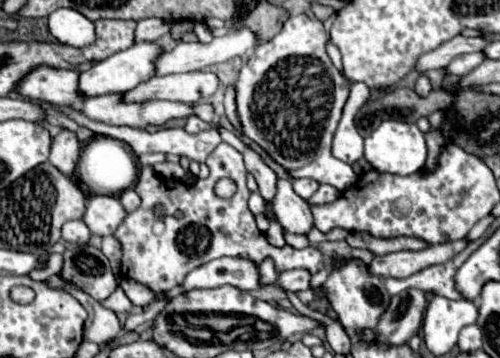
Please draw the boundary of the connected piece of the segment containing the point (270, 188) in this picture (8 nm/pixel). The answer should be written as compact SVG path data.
M246 148L244 152L244 164L246 168L254 174L256 182L258 182L258 192L262 194L262 198L266 200L268 204L268 210L270 210L270 216L276 220L274 216L274 210L272 210L272 200L274 200L274 188L278 188L278 176L274 170L270 170L256 152L252 152L250 148Z

